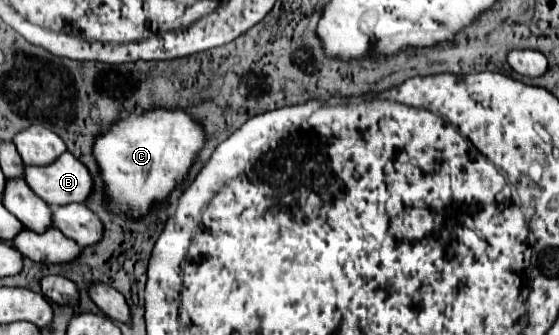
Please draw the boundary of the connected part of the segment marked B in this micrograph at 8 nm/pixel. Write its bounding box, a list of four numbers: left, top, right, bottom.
[24,153,94,207]

